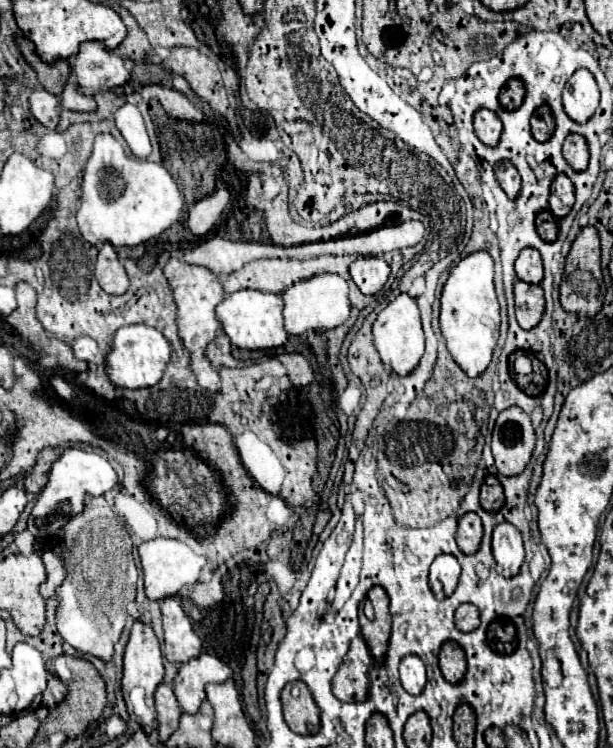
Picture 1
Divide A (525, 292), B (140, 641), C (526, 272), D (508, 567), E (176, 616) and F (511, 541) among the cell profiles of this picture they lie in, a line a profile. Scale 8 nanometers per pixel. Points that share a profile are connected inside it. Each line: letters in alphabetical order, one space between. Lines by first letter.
A
B
C
D F
E

